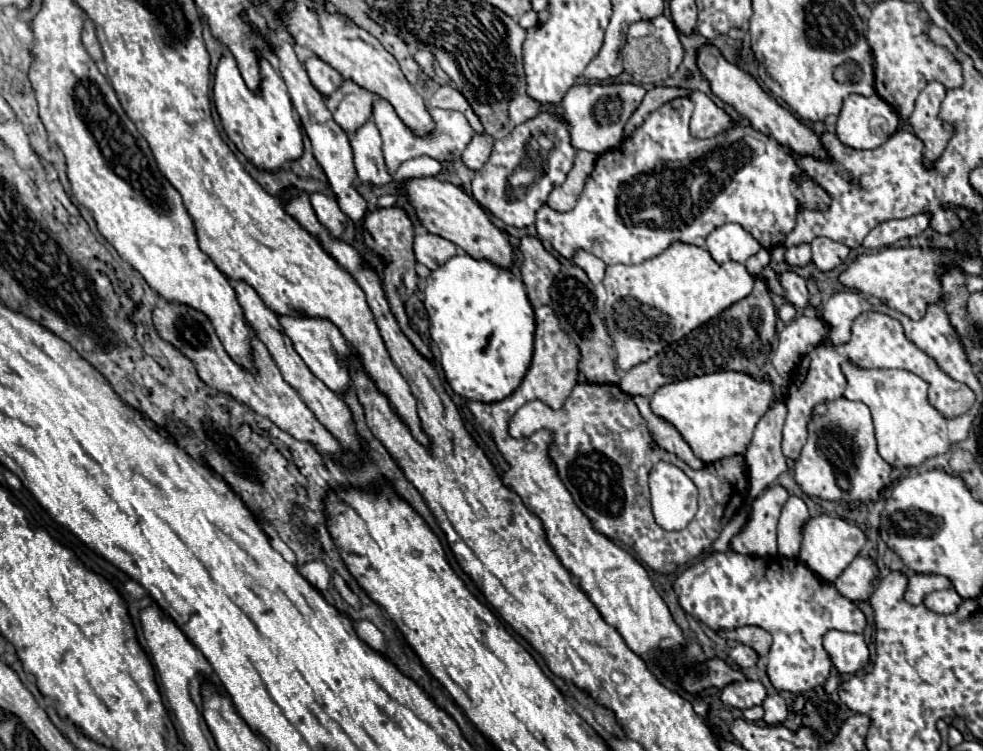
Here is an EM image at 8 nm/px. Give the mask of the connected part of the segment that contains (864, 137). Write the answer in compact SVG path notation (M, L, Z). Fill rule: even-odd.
M849 95L843 103L835 133L853 149L875 149L899 129L899 123L897 111L893 111L879 95ZM873 117L881 117L881 135L871 129Z

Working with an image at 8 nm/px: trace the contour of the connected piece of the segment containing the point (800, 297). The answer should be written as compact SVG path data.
M783 271L783 273L777 273L777 279L789 303L793 303L797 309L803 309L809 305L809 293L803 277L799 277L795 271Z

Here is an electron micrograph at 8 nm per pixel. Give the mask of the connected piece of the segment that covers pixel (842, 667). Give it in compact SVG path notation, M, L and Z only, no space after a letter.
M829 631L823 639L823 645L839 673L855 673L869 665L869 649L863 635Z

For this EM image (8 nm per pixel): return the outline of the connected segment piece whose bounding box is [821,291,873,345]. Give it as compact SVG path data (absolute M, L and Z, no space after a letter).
M839 291L829 297L825 303L825 313L821 315L829 325L829 335L825 337L825 345L841 345L851 337L851 325L861 311L871 311L873 305L867 299L859 297L855 291Z

